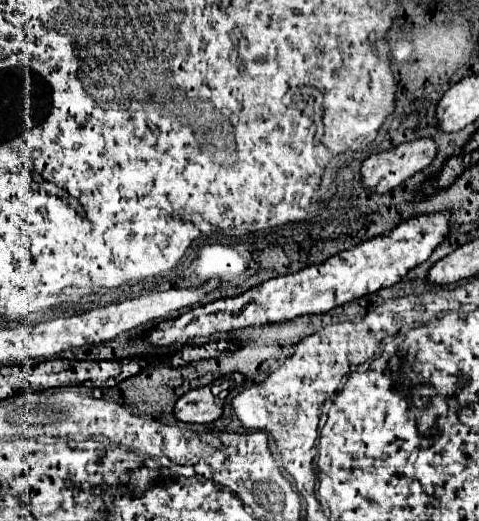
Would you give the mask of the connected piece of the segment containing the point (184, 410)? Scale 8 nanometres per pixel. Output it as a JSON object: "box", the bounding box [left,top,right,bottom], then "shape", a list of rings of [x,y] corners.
{"box":[174,387,222,423],"shape":[[[210,387],[184,393],[174,405],[174,417],[184,423],[212,423],[222,415],[222,397],[214,397]]]}

